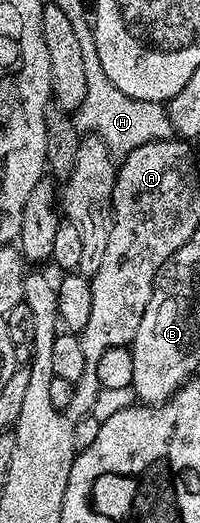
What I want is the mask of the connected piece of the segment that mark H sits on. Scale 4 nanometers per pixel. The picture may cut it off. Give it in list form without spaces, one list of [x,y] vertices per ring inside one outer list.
[[[75,20],[76,36],[80,39],[80,52],[84,55],[84,76],[88,79],[88,92],[84,103],[80,103],[77,113],[73,114],[74,125],[79,131],[89,131],[97,135],[115,155],[131,153],[136,147],[153,141],[165,141],[174,133],[167,106],[161,101],[132,99],[124,95],[100,67],[100,55],[96,55],[96,43],[89,20]]]

